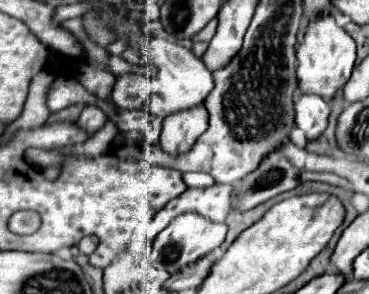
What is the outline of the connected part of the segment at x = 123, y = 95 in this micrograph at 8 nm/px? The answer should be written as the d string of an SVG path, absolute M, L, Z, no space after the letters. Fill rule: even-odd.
M123 74L123 76L117 76L117 82L113 86L111 98L113 98L113 102L119 108L125 108L125 110L143 108L139 92L143 96L149 96L151 90L149 90L149 80L139 80L139 78L147 78L147 76L143 76L143 74ZM141 82L145 82L145 84L141 84Z

